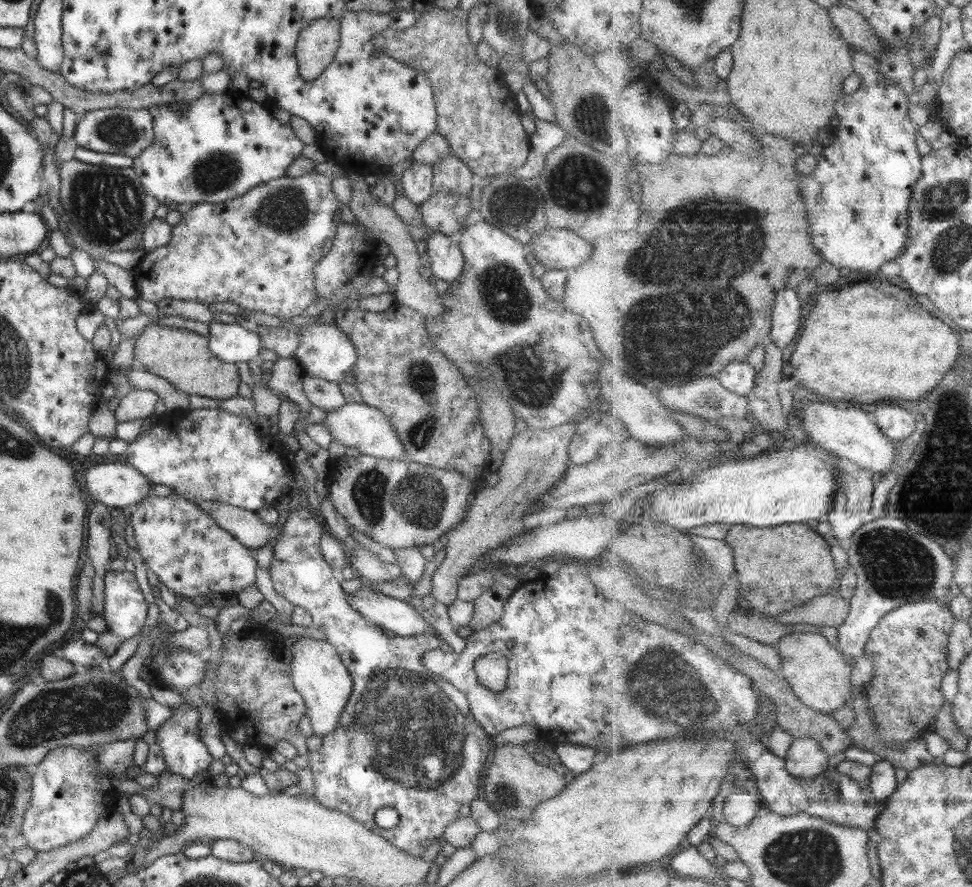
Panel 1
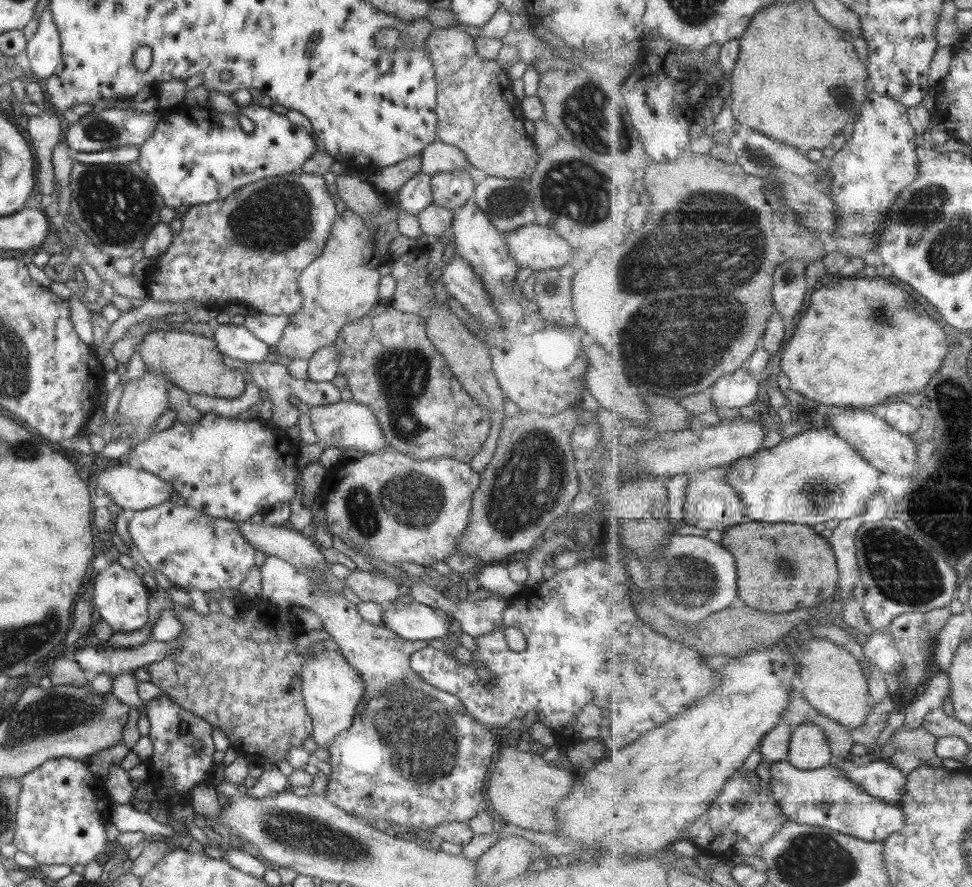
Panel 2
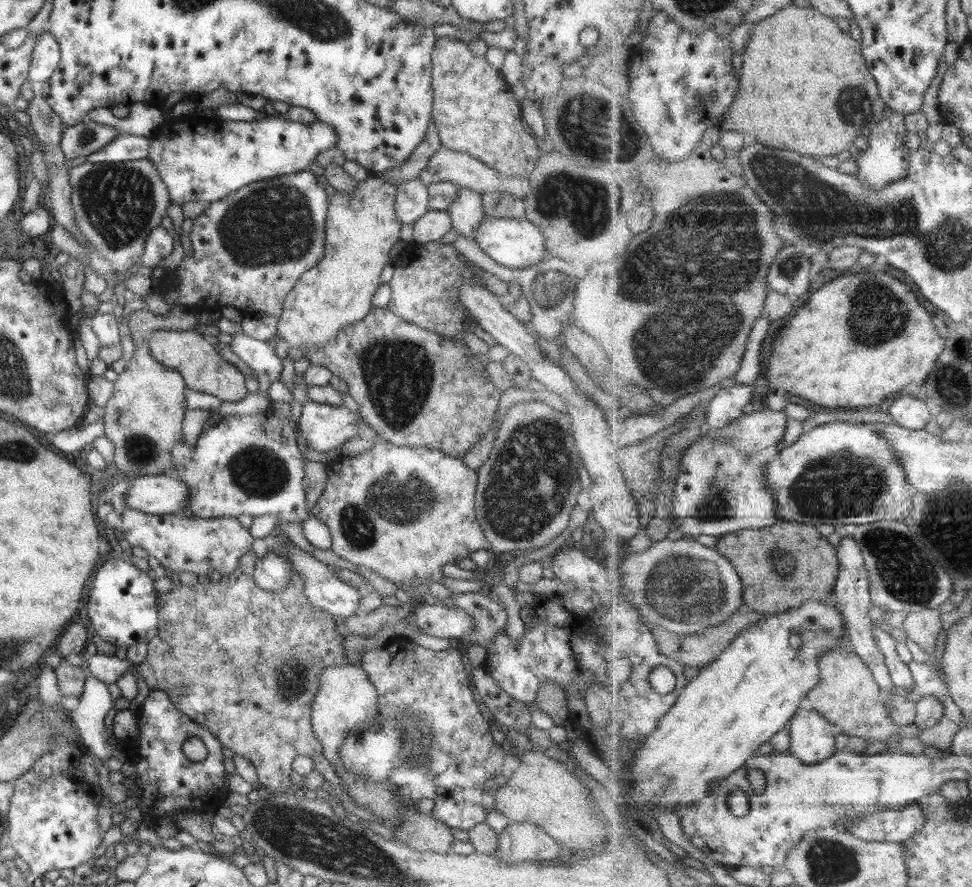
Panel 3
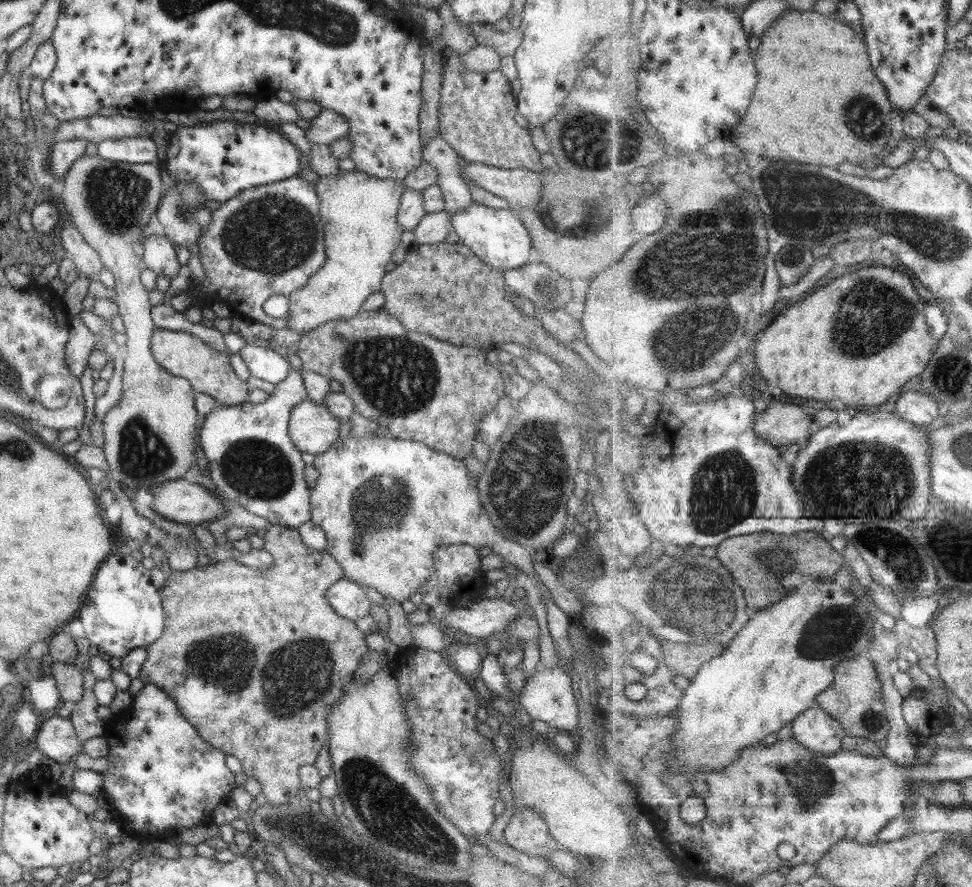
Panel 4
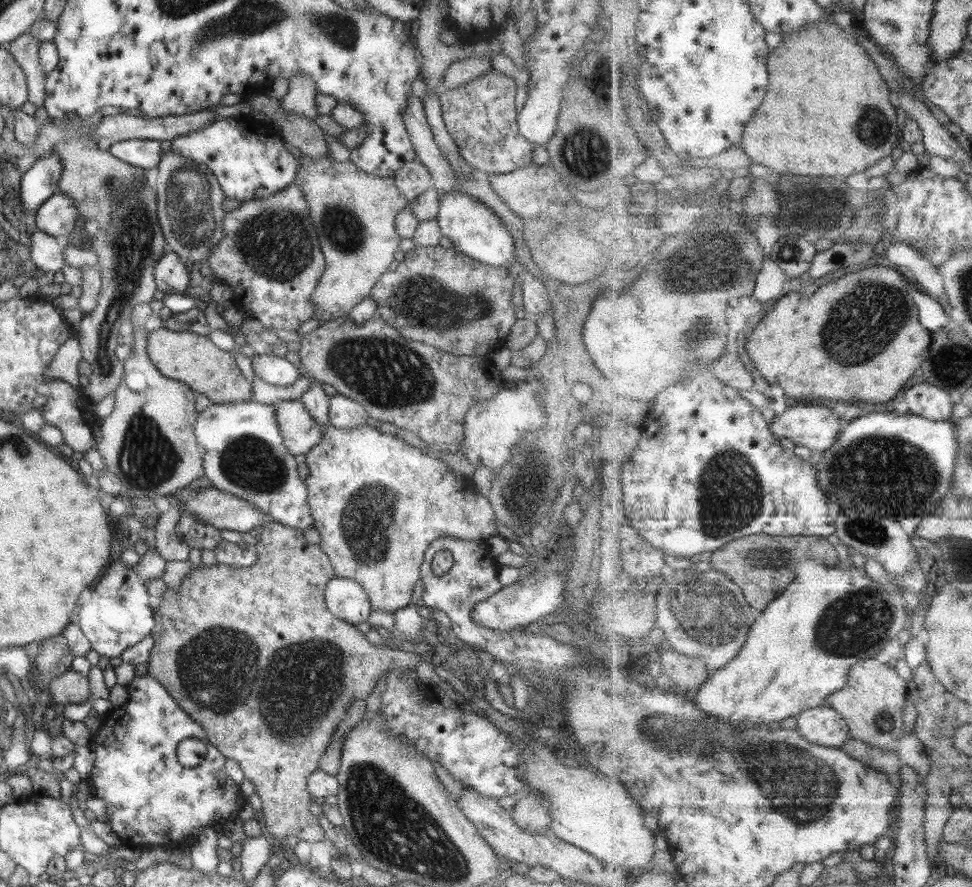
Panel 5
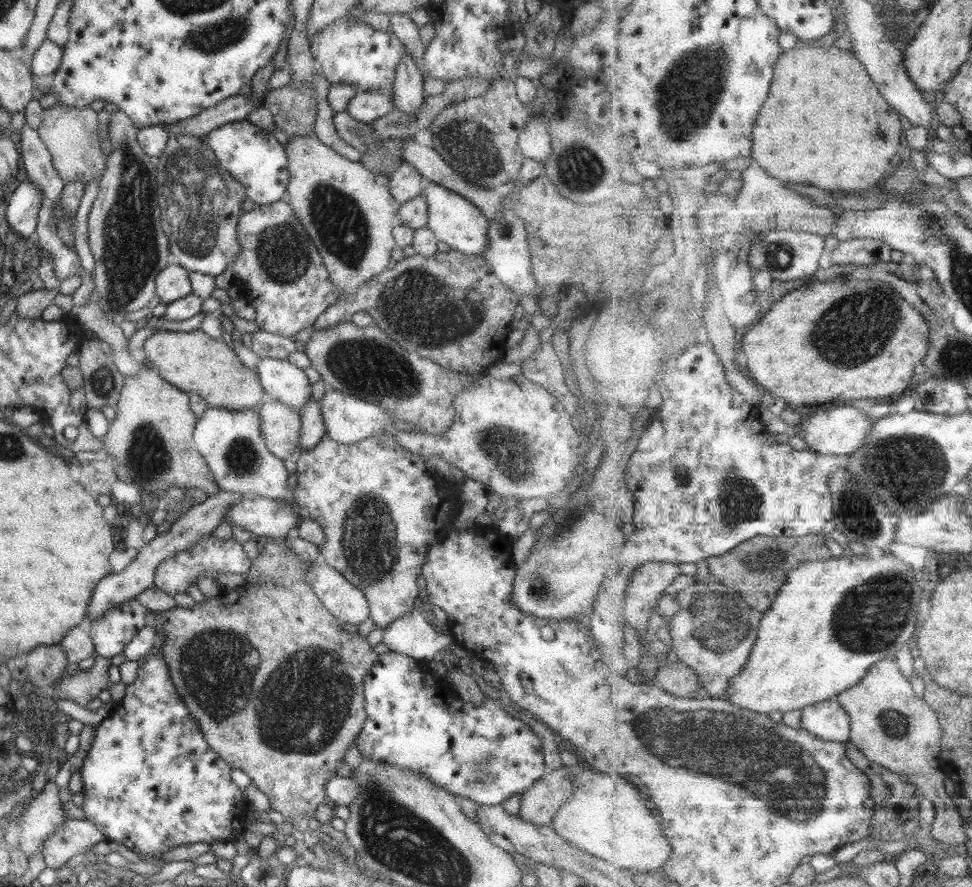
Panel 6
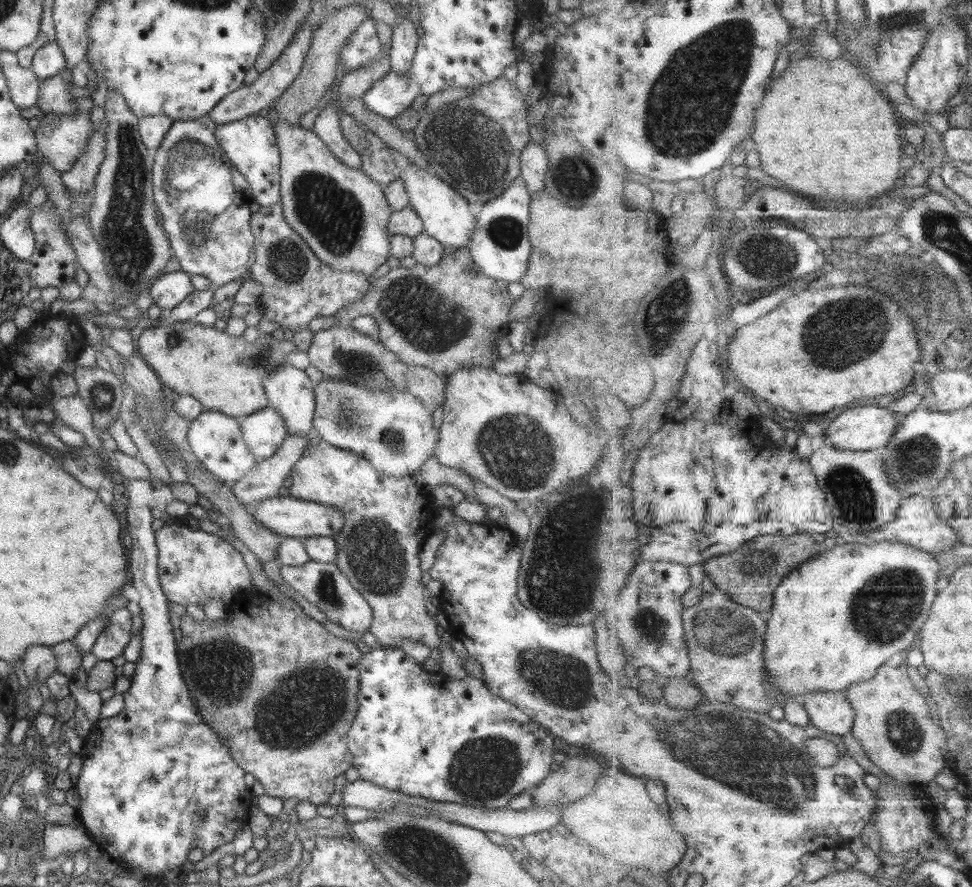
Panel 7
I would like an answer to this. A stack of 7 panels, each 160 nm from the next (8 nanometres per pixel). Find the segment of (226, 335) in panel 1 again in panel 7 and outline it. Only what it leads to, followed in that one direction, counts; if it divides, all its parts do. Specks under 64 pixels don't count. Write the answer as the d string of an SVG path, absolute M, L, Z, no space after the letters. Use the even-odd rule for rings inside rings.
M283 362L274 368L263 380L262 387L267 399L267 407L275 409L284 418L288 435L297 435L309 440L313 433L312 416L314 411L314 387L307 375L293 365Z

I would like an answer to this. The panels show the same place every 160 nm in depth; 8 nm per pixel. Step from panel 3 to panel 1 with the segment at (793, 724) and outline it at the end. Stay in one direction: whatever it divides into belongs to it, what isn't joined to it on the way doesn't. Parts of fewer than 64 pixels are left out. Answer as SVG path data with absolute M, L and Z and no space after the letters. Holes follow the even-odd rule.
M795 739L786 757L786 769L809 782L830 768L829 757L819 740Z

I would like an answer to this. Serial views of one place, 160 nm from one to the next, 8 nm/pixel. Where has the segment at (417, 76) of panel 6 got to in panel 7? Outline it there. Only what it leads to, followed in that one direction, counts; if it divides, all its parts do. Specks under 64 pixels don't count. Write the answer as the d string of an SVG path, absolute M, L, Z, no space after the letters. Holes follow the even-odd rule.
M396 12L396 25L393 26L391 40L388 50L389 71L395 74L407 74L418 41L415 24Z

